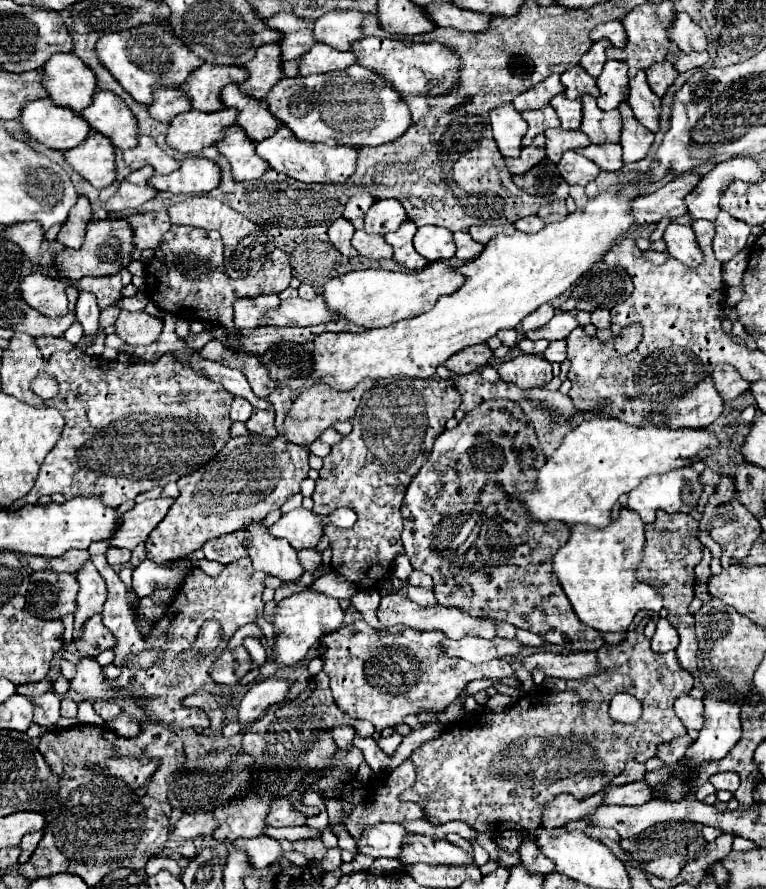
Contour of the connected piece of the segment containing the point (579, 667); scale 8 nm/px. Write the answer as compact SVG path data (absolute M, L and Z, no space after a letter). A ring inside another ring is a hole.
M580 651L570 655L536 653L536 655L524 657L522 667L528 673L534 673L540 669L546 677L562 677L562 679L582 679L598 671L596 653L592 651Z

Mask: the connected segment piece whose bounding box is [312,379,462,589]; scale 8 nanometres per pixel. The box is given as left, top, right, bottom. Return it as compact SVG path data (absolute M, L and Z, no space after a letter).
M398 379L386 385L374 387L366 393L356 409L356 415L350 419L354 425L352 433L346 435L340 443L332 445L332 453L324 457L324 467L320 469L320 479L316 479L314 489L314 511L326 515L336 507L350 507L356 511L358 521L352 529L334 529L326 527L324 533L330 539L332 549L332 567L352 583L360 583L360 589L372 589L380 579L390 573L390 565L398 553L404 551L400 533L404 529L404 519L400 513L400 505L406 493L408 483L418 473L418 469L426 463L428 453L436 437L446 429L446 421L454 417L454 411L460 405L460 393L454 389L450 381L444 379L428 379L428 381L412 381Z

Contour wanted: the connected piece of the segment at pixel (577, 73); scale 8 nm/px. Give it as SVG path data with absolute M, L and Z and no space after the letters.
M574 65L572 69L566 69L562 73L562 83L566 87L564 95L568 99L578 99L584 93L598 97L598 87L596 87L596 79L592 75L588 75L580 65Z

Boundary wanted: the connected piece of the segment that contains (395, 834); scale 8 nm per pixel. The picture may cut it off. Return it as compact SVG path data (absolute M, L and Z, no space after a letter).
M380 823L364 829L358 845L358 851L370 857L400 857L404 837L408 829L400 823Z

